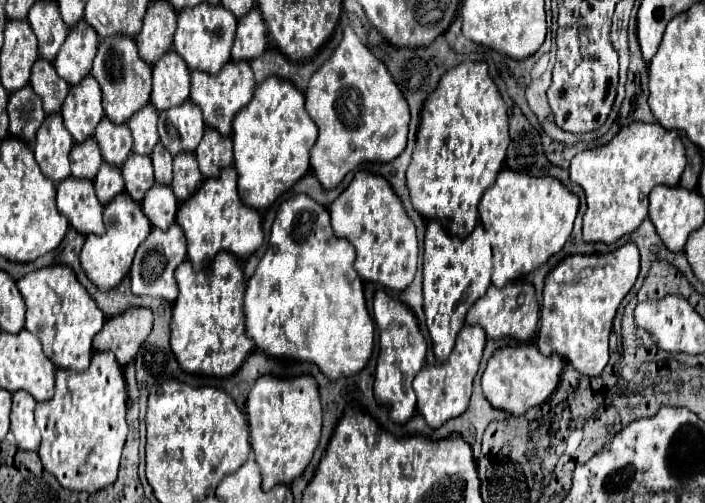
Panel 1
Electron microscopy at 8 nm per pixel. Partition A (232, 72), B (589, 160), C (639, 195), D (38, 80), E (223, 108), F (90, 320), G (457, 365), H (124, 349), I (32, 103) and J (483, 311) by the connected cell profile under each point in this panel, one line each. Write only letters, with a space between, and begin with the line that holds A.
A E
B C
D
F
G
H
I
J

